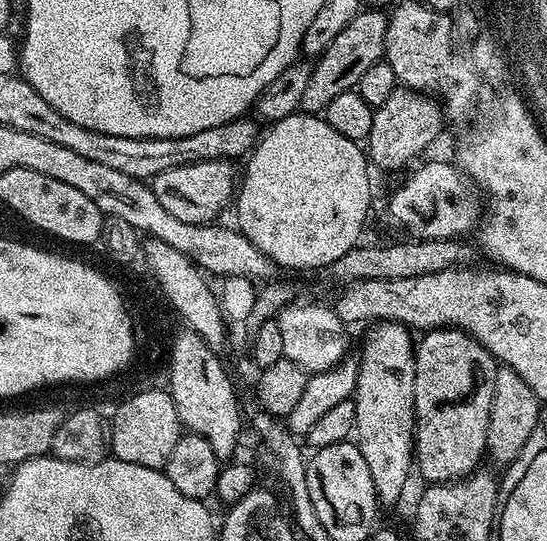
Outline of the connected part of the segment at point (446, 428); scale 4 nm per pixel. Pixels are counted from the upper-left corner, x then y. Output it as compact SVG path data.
M440 327L437 331L428 331L418 340L414 348L415 357L415 449L413 452L417 471L424 475L428 484L454 483L457 479L463 479L480 466L479 463L487 455L487 430L489 429L489 409L493 401L493 385L495 384L495 373L497 364L495 359L483 348L472 335L466 335L464 331L456 331L454 327Z

